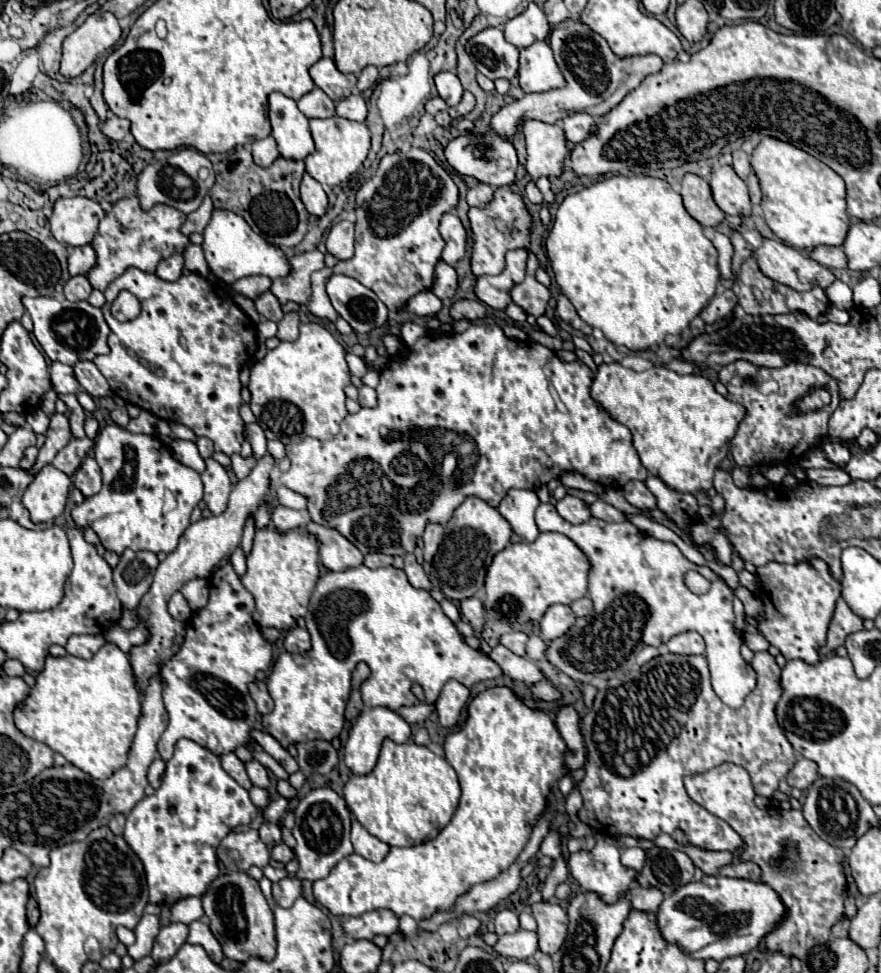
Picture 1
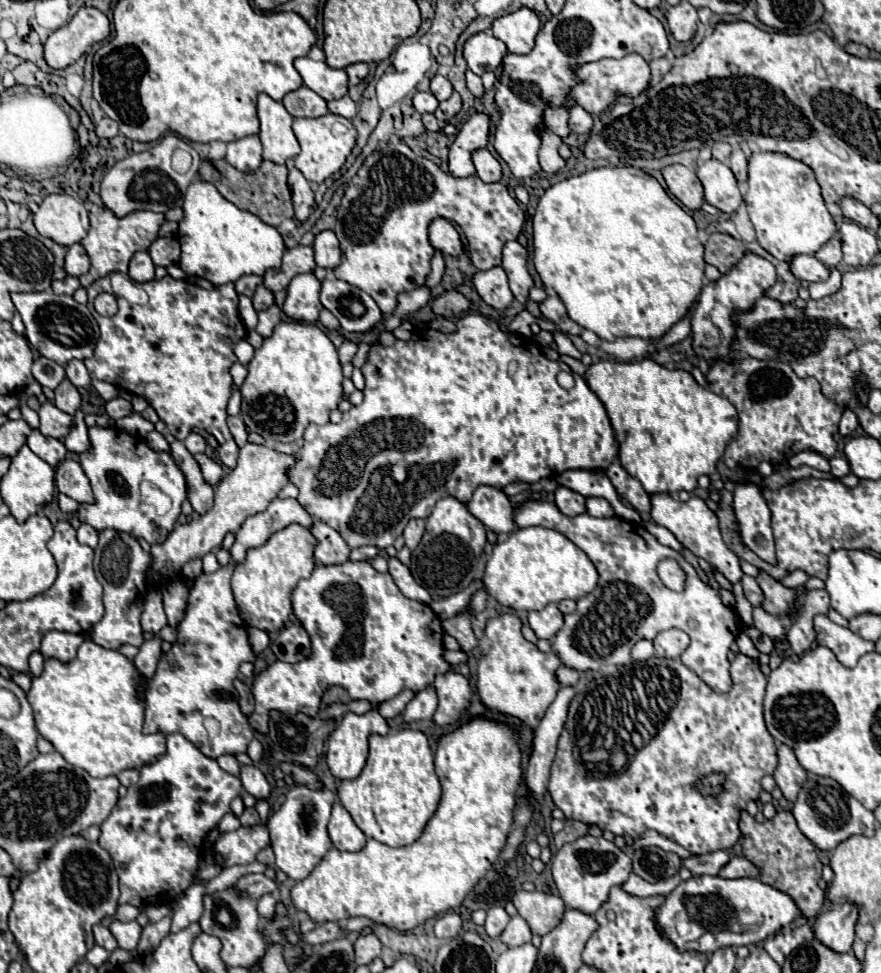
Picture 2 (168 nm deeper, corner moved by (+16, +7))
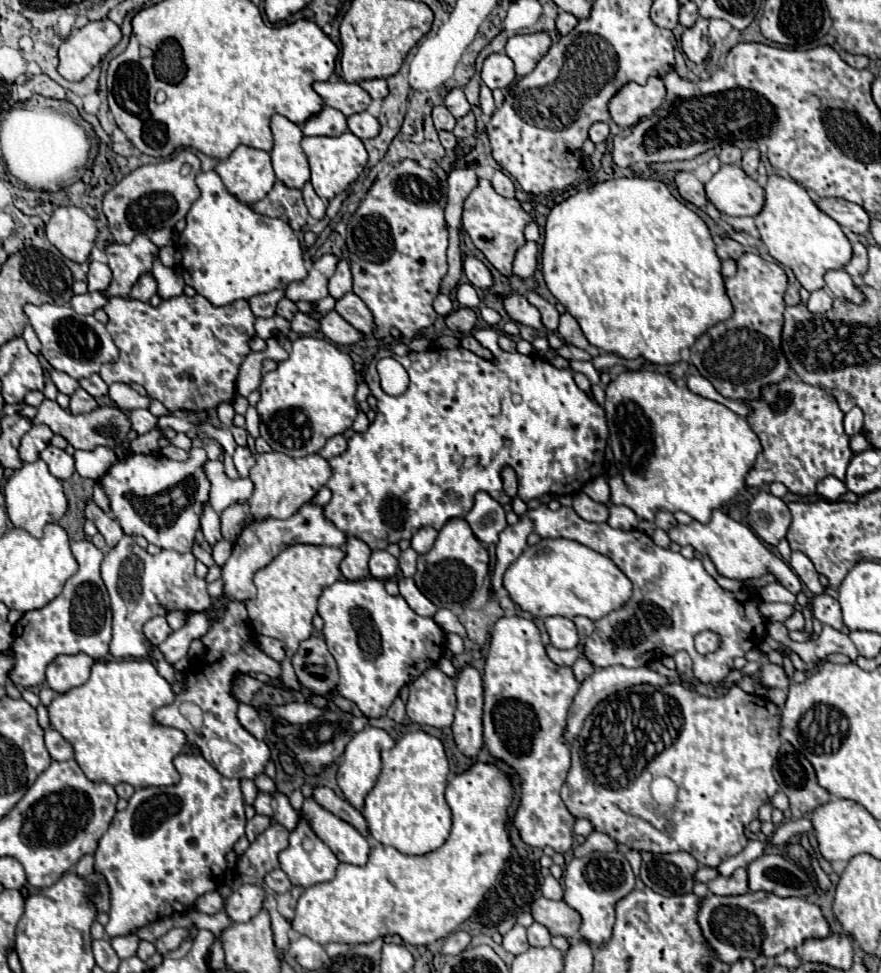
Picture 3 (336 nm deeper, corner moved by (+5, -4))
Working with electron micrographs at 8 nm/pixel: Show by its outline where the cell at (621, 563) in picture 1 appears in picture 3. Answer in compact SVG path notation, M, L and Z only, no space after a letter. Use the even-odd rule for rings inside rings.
M541 504L535 510L527 510L517 524L507 526L499 534L497 542L497 564L491 578L491 592L501 590L503 574L509 564L521 556L527 548L527 536L537 532L541 538L567 538L575 540L603 556L607 556L633 584L633 594L615 612L595 620L591 636L583 638L583 656L593 668L625 666L639 668L655 658L673 656L677 650L689 652L693 658L693 676L705 684L721 684L733 668L733 660L743 656L749 648L755 648L767 636L767 622L757 612L759 600L755 594L743 592L733 594L723 590L703 568L701 560L687 560L679 552L657 546L645 532L639 530L615 530L609 524L593 524L581 520L573 508L561 506L557 512ZM711 630L719 636L719 648L709 654L699 654L693 640L699 632ZM645 656L645 662L643 662Z

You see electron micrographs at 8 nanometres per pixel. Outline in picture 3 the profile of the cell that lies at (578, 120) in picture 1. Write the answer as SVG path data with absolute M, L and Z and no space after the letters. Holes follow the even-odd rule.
M595 122L591 128L589 128L589 138L593 144L599 144L599 142L605 142L609 136L609 124L607 122Z

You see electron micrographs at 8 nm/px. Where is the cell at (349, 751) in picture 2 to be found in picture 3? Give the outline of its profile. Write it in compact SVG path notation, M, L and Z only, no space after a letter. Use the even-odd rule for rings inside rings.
M365 726L361 732L357 732L345 752L343 752L343 760L339 764L339 772L337 772L337 784L339 788L343 790L345 798L349 800L351 806L355 806L357 810L363 808L363 798L367 796L367 792L373 788L379 772L381 772L381 750L383 748L393 748L395 746L395 740L381 728L371 728L371 726Z

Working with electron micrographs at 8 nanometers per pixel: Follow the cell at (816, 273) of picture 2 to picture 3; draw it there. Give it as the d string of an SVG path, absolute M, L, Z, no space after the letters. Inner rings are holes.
M829 270L825 274L825 284L835 298L847 298L853 302L863 302L863 294L855 288L851 276L845 270Z

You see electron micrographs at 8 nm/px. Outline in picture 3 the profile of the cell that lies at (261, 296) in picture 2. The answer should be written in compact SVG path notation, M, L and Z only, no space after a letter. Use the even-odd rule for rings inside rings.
M287 298L279 300L279 304L277 304L277 314L279 314L279 316L283 316L283 318L291 320L295 312L297 312L297 306L295 306L291 300L287 300Z

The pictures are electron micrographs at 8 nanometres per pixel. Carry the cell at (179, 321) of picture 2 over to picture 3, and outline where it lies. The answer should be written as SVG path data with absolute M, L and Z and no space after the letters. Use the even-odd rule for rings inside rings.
M175 296L159 306L131 298L109 298L103 308L109 316L107 330L119 348L119 360L103 366L103 382L141 384L149 398L159 400L169 412L205 412L207 424L221 428L217 408L221 402L233 402L237 376L243 360L251 354L249 342L255 336L253 312L247 300L235 300L227 306L213 306L203 296Z

